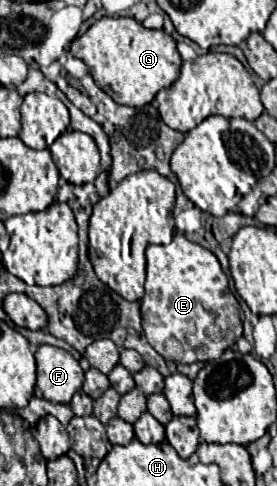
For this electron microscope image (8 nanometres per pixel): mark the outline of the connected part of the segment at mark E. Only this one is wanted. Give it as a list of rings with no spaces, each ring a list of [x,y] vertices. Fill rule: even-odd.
[[[174,234],[172,242],[166,246],[154,246],[154,244],[148,246],[146,260],[148,260],[146,294],[140,300],[140,306],[142,306],[142,328],[152,348],[166,360],[178,364],[218,360],[220,354],[230,346],[234,346],[236,340],[242,336],[240,304],[228,290],[228,278],[222,272],[218,258],[200,244],[190,242],[184,234]]]

